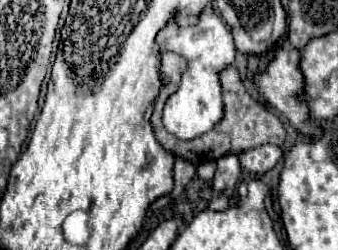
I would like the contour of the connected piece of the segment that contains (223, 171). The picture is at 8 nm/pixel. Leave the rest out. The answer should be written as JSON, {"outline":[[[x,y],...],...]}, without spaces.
{"outline":[[[225,155],[217,161],[217,171],[211,181],[213,191],[225,191],[225,189],[235,189],[239,183],[241,175],[241,163],[237,155]]]}

